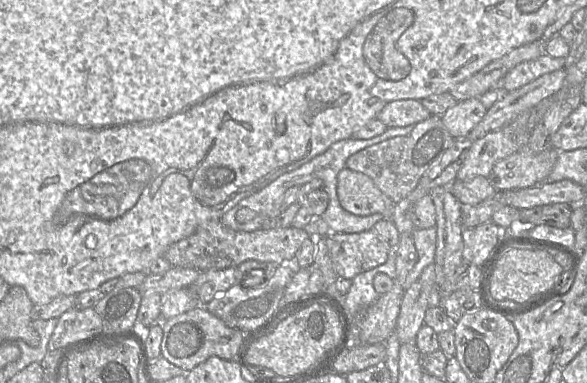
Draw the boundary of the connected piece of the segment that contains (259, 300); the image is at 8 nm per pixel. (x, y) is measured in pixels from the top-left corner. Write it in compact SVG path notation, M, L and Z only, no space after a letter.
M292 263L280 264L274 267L272 276L257 288L243 288L239 284L231 286L225 293L214 297L205 308L220 318L227 326L246 333L262 325L276 310L284 295L287 285L292 280L297 269Z

